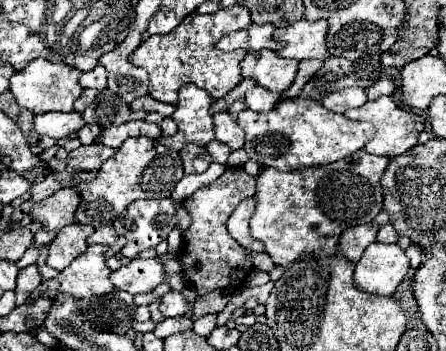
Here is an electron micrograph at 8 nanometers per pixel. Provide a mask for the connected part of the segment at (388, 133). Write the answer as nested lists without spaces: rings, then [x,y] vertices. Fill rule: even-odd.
[[[379,97],[375,101],[367,101],[363,107],[357,109],[349,109],[343,113],[347,119],[357,119],[357,121],[369,121],[375,125],[377,133],[375,137],[365,145],[365,151],[373,153],[373,155],[385,155],[385,157],[397,157],[405,151],[409,151],[411,147],[417,145],[417,137],[423,131],[423,117],[411,111],[405,111],[401,107],[397,107],[397,103],[393,101],[393,97]]]

